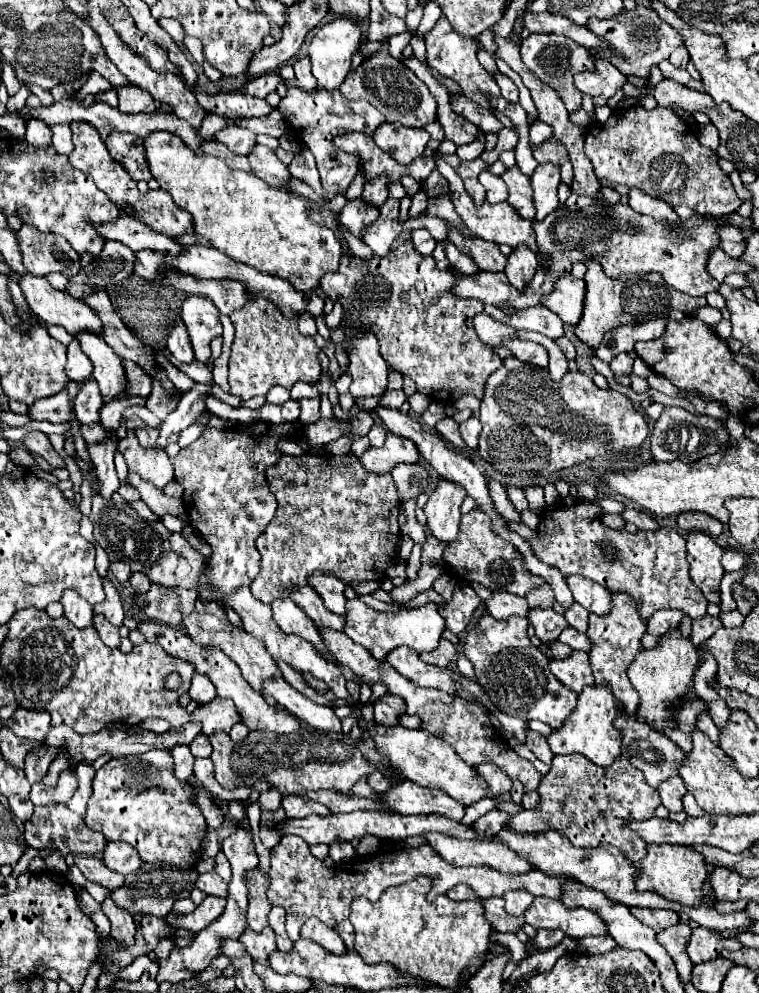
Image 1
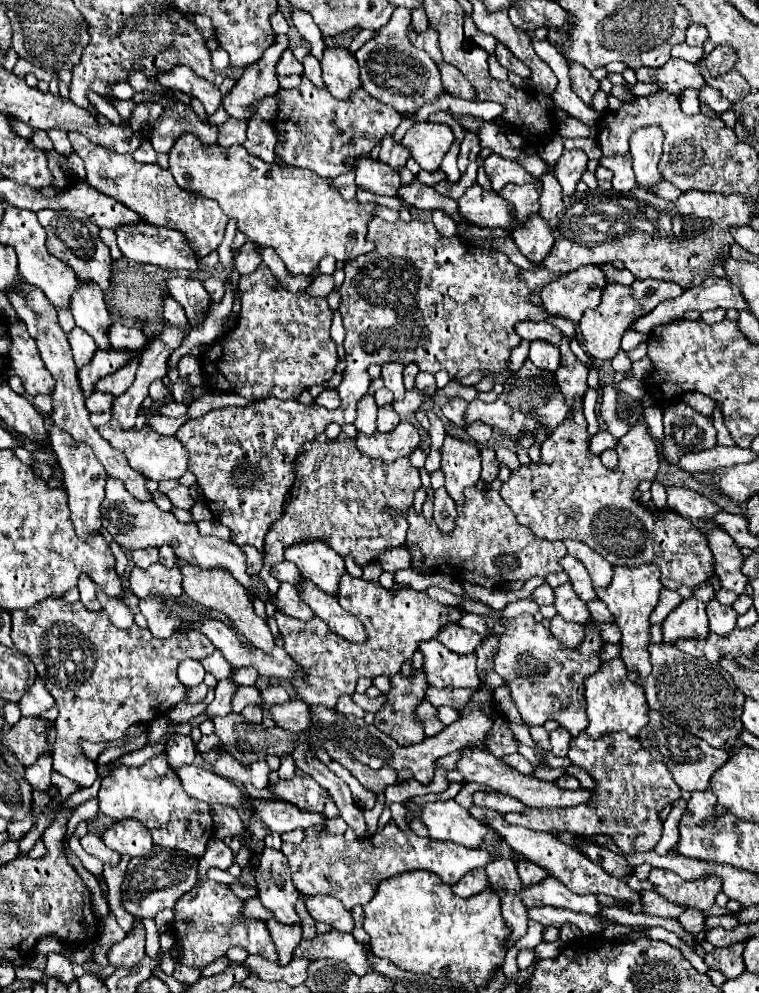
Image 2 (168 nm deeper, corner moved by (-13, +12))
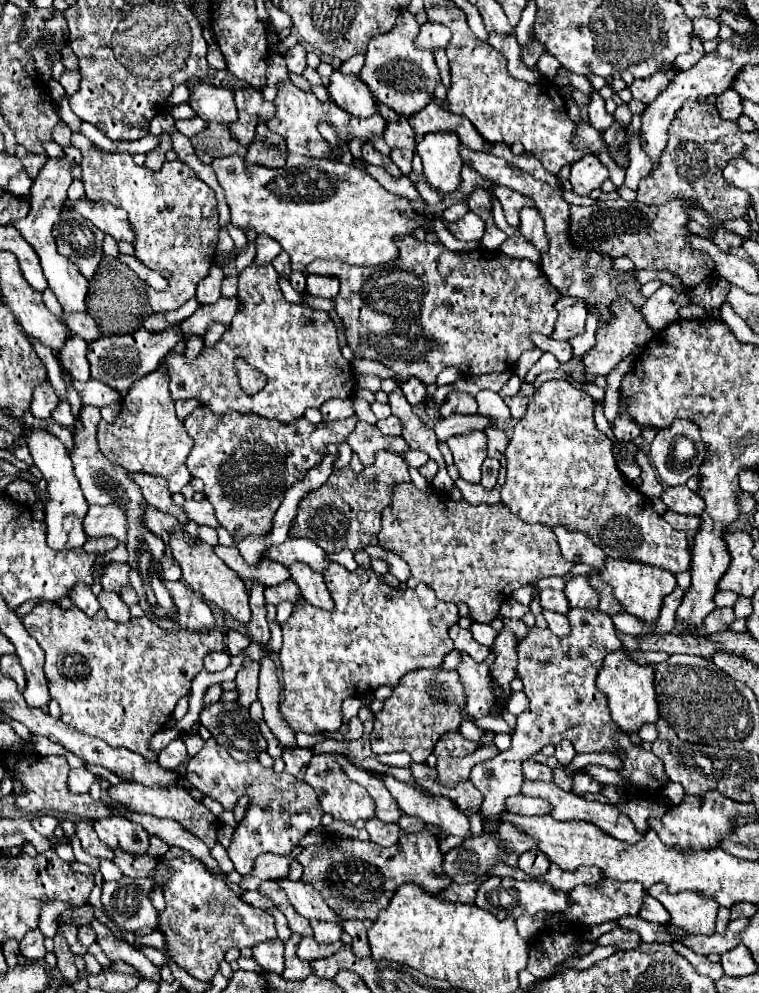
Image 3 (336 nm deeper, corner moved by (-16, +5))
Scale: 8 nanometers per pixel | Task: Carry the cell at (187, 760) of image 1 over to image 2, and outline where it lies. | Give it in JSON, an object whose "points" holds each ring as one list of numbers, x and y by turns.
{"points":[[175,736,173,740,167,742,165,752,167,752,167,760,173,768,189,766,195,760,195,746,193,746,191,736]]}

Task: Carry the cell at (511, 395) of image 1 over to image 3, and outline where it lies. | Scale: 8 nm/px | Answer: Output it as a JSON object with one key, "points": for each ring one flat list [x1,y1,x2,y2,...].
{"points":[[452,413,450,417,438,419,434,425,434,431,438,435,438,441,446,441,452,435,468,433,468,431,484,430,491,426,491,419,474,415,474,417,462,417,460,413]]}

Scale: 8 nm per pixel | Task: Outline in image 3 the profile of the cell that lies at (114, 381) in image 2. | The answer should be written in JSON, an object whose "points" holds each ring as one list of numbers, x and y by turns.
{"points":[[86,381,86,383,76,383,76,391,82,397,82,405,96,405,96,407,104,407,104,405,112,405,118,403,120,397,116,397,116,393,112,393,112,389,108,389,108,385,104,385,102,381]]}

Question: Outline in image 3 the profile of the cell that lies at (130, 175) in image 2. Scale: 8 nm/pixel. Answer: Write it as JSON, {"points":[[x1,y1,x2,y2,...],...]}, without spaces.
{"points":[[82,133,72,135,72,145,82,151,82,183,86,189,86,197,92,201,102,201,108,199,116,207,122,207,128,213,130,229,136,235,136,241,132,243,136,259,146,265,148,269,158,271,166,281,168,287,164,291,156,291,150,285,146,285,146,295,152,311,170,311,182,307,188,299,196,295,196,285,202,281,216,255,216,243,218,243,218,209,216,209,216,197,214,191,198,179,198,175,192,171,192,167,180,159,176,161,166,161,164,169,160,173,152,173,146,167,140,167,132,161,132,155,126,153,108,153,98,149,90,139,86,139]]}

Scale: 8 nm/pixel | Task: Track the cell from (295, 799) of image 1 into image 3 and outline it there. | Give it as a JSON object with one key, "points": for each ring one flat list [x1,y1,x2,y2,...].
{"points":[[212,737,204,743,198,755,190,757,184,775,198,791,214,797,222,807,234,807,236,801,246,795,250,799,244,819,238,823,232,843,228,847,228,857,240,875,250,873,254,859,260,853,288,855,300,839,320,825,324,811,320,809,316,791,304,783,296,781,294,775,282,771,274,773,272,767,262,767,260,761,240,763,230,757,230,753,218,745]]}

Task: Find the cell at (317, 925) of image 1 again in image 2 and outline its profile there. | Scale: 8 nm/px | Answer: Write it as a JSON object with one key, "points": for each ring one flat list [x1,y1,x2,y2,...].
{"points":[[313,896,313,898,303,898,303,900,315,922,325,922,339,932,353,932,353,918,341,906,341,902,337,902,337,898]]}

